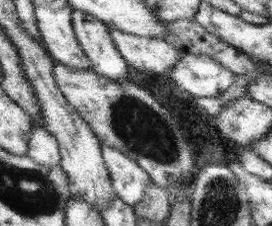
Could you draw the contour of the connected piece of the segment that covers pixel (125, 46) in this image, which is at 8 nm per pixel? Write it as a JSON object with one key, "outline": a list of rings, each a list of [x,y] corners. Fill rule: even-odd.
{"outline":[[[109,28],[110,36],[121,57],[136,71],[169,73],[183,55],[182,49],[175,49],[175,46],[169,45],[164,39],[141,37]]]}

